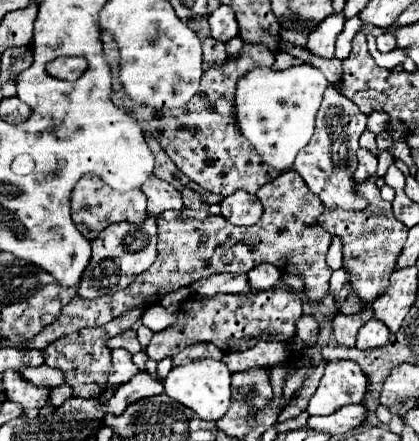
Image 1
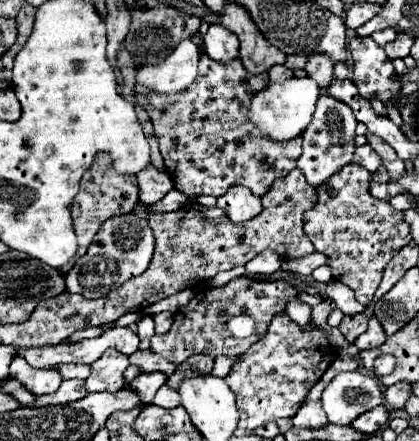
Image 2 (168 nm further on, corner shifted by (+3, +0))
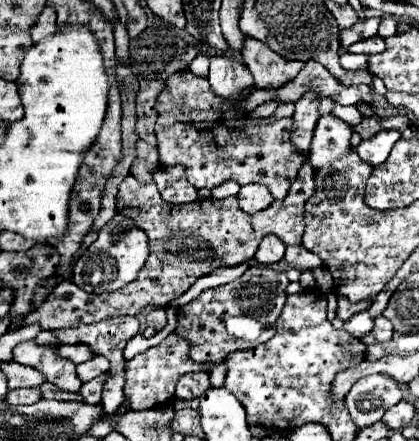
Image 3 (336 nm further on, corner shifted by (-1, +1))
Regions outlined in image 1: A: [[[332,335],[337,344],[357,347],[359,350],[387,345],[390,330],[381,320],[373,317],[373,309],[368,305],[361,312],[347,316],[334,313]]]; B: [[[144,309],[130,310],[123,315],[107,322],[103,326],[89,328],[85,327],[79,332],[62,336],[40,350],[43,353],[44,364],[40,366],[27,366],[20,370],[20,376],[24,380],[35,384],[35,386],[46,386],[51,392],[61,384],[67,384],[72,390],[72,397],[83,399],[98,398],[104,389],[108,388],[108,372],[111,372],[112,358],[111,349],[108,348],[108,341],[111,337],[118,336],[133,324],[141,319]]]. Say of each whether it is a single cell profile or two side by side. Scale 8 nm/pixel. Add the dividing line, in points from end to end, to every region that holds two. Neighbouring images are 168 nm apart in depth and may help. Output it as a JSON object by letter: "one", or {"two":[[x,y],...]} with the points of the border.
{"A":{"two":[[373,319],[369,319],[356,333],[356,346]]},"B":{"two":[[44,364],[47,363],[57,368],[63,374],[64,382]]}}

